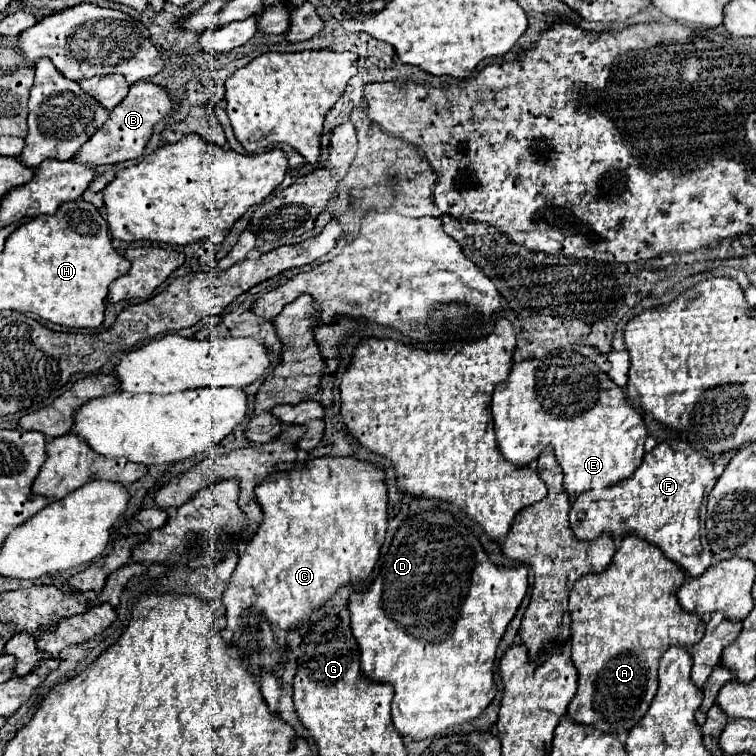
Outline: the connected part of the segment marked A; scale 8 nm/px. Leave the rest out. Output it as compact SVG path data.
M626 536L606 572L598 576L588 574L574 584L570 592L570 616L572 664L578 672L578 692L568 704L570 720L616 736L624 736L640 722L658 688L660 656L672 646L692 648L704 636L704 622L698 616L684 612L676 600L676 592L684 580L684 570L678 564L672 564L658 548L644 544L644 540L636 540L636 536Z

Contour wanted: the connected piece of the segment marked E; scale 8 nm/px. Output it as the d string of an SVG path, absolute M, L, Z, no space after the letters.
M558 348L544 358L514 364L510 376L500 382L492 396L492 418L498 450L514 466L530 466L546 446L552 446L556 460L564 472L564 492L570 500L590 492L616 486L628 480L644 458L644 442L648 438L642 416L626 402L626 394L604 374L592 360L572 348Z

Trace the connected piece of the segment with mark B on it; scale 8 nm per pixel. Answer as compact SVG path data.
M154 82L132 84L128 96L110 112L108 124L104 124L104 128L100 128L100 132L96 132L92 140L88 140L88 144L84 144L84 148L76 154L74 160L88 160L90 164L102 166L102 164L118 164L142 156L146 144L152 138L154 126L158 122L164 122L172 114L172 108L174 108L174 100L162 84L154 84Z

